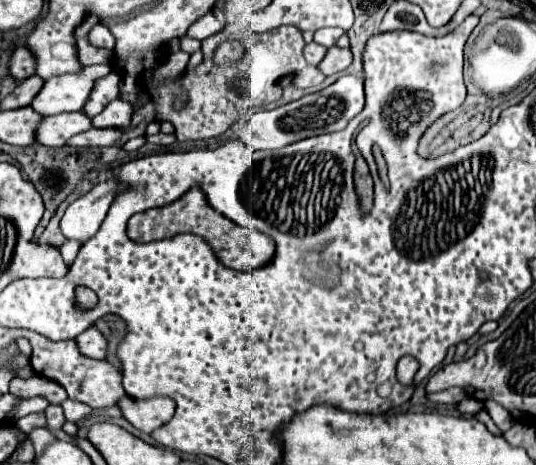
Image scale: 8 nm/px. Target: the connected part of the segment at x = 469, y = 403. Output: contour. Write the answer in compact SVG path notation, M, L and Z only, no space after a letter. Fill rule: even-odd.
M465 398L463 402L459 402L457 408L461 414L477 414L483 408L483 402L479 402L475 398Z

